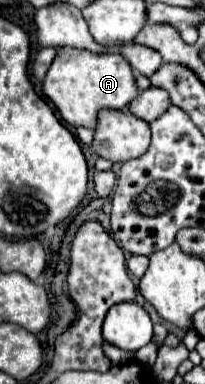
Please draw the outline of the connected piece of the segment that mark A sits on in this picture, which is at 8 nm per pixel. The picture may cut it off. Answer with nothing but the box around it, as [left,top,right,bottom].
[43,48,139,128]

